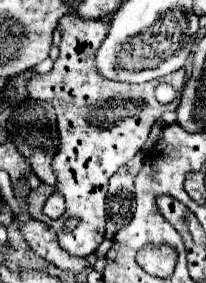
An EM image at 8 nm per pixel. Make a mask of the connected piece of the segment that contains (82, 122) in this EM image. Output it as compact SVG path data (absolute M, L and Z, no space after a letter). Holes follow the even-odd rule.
M64 16L64 18L60 18L58 30L62 32L62 42L60 42L60 56L54 62L54 68L48 74L32 74L32 78L28 80L28 94L36 96L36 98L40 98L44 102L50 102L54 106L56 116L58 116L56 122L58 122L58 140L60 140L56 156L52 158L52 170L56 174L56 186L40 184L40 188L30 190L30 194L26 198L28 214L34 220L40 220L48 228L52 228L56 232L56 236L58 236L60 246L68 254L82 256L82 258L88 256L88 254L92 254L102 244L102 240L104 240L104 228L106 228L106 206L104 206L104 200L106 200L106 190L108 190L110 176L142 150L144 142L148 140L152 124L166 110L176 110L178 108L178 102L180 102L178 98L174 102L170 102L170 104L160 104L154 98L154 88L160 82L166 82L166 84L172 84L176 90L182 90L184 78L186 78L184 68L180 68L174 74L168 74L164 80L150 80L150 82L144 82L144 84L122 84L122 82L110 82L110 80L102 78L96 72L94 54L96 54L96 48L102 44L104 36L108 34L108 28L110 28L110 24L102 22L102 20L82 20L82 18L76 18L76 16ZM54 192L60 192L64 196L64 200L66 200L66 210L56 220L48 218L42 212L42 206L46 204L46 200ZM68 218L78 218L78 224L76 224L76 228L72 232L64 230L64 222Z

